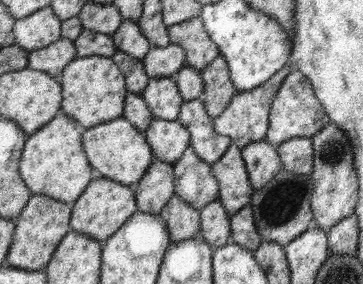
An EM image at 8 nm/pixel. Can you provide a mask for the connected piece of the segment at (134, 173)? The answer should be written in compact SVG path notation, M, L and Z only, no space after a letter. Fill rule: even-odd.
M122 116L108 123L85 128L81 136L84 153L96 176L106 177L122 185L135 186L153 162L153 151L145 140L144 133Z

